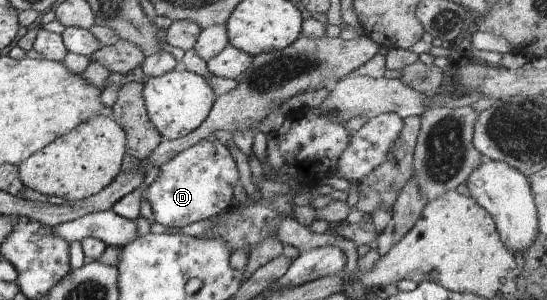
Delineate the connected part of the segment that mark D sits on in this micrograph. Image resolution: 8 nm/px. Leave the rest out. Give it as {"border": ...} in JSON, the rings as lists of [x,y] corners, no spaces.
{"border":[[[217,139],[212,142],[200,140],[158,168],[158,177],[143,185],[142,199],[146,197],[150,203],[155,221],[166,227],[181,228],[194,221],[214,218],[228,209],[238,178],[238,167],[230,150]]]}

